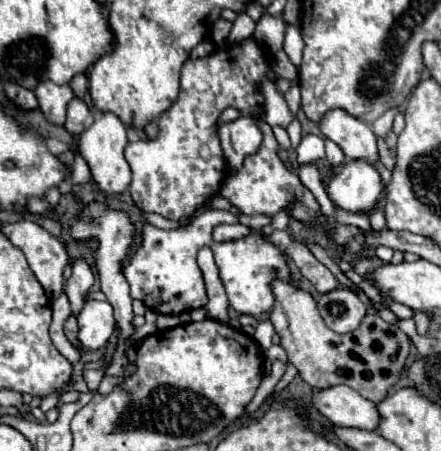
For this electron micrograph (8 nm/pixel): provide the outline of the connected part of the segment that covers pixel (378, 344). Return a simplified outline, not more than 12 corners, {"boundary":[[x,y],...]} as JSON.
{"boundary":[[273,280],[269,320],[311,388],[379,404],[411,340],[377,312],[335,334],[317,300]]}

